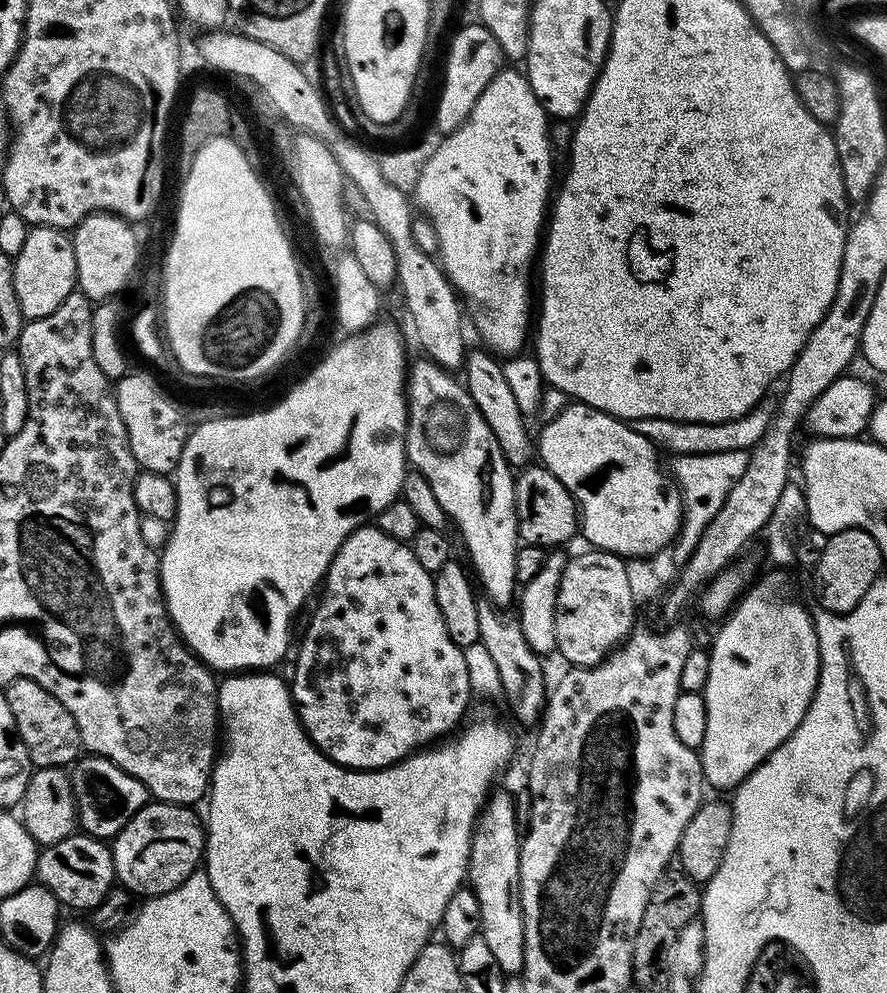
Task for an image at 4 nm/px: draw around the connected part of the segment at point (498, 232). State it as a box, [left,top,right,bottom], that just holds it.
[414,70,554,357]

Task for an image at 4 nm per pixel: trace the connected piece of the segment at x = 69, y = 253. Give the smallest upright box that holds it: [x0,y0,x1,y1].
[12,227,77,321]

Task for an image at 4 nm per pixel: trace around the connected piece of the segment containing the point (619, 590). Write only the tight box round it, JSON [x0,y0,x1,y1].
[556,551,638,668]

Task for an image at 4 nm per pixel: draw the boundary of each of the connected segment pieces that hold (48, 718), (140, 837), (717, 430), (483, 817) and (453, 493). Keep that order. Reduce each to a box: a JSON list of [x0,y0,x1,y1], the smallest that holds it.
[[2,678,82,769],[111,802,206,898],[629,406,773,455],[467,791,524,974],[404,358,520,606]]

